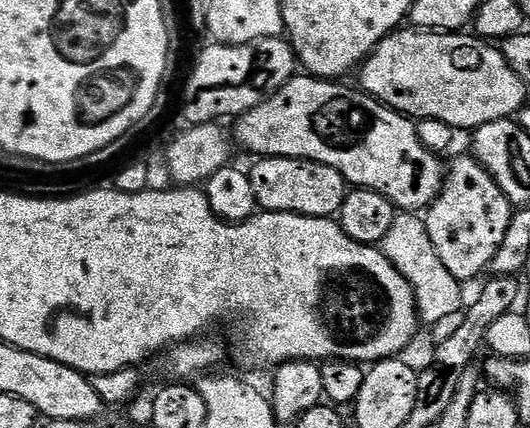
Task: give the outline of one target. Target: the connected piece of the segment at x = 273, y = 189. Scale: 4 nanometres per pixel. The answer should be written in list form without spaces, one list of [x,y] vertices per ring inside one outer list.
[[[259,157],[248,173],[259,207],[266,212],[303,214],[313,218],[334,218],[341,211],[348,193],[345,176],[328,164],[309,162],[303,158]]]

